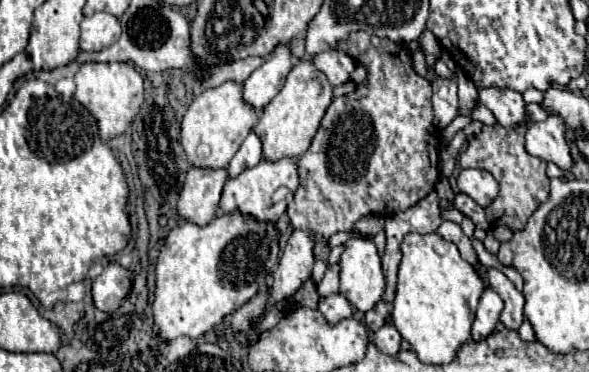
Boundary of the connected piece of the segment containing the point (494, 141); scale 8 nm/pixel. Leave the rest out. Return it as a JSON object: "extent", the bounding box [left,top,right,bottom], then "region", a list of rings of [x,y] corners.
{"extent":[460,103,550,231],"region":[[[528,103],[524,123],[518,123],[514,127],[500,127],[500,123],[482,125],[480,135],[474,135],[468,141],[466,151],[460,155],[460,167],[486,169],[500,183],[498,197],[484,209],[486,219],[492,227],[504,225],[512,231],[520,231],[520,227],[524,227],[524,223],[528,223],[532,211],[536,211],[536,207],[544,199],[548,199],[550,179],[546,175],[546,161],[528,155],[524,149],[526,123],[528,121],[544,121],[546,117],[548,117],[548,113],[538,103]]]}

